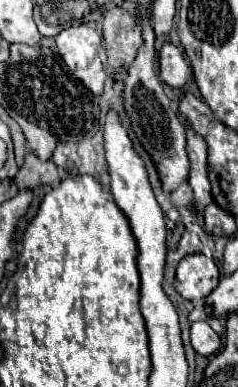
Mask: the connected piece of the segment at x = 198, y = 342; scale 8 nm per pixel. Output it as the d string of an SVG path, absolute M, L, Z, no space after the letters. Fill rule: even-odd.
M196 321L190 327L190 339L192 339L192 347L204 355L210 357L220 349L220 337L218 333L204 321Z

